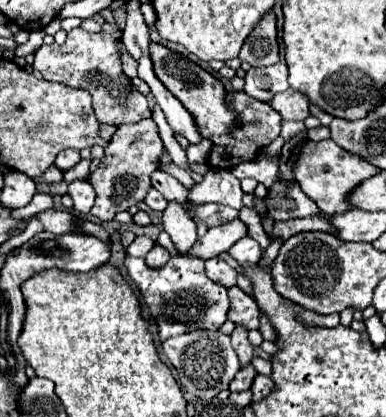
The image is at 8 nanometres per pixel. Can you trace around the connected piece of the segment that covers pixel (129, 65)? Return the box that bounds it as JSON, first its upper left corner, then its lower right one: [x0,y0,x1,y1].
[117,41,137,79]

